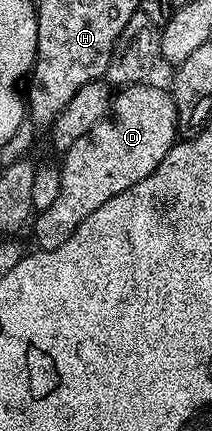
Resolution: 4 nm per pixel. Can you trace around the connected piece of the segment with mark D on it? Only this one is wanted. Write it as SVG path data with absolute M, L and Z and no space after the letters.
M144 82L118 90L111 103L111 114L100 123L96 123L86 135L75 141L75 145L71 145L69 151L64 152L65 164L60 164L59 167L61 172L59 197L31 223L33 239L40 250L59 249L59 245L63 245L63 241L67 241L71 233L79 229L81 222L91 213L95 213L99 205L103 205L103 201L111 201L111 197L123 193L123 189L131 189L131 185L143 181L143 177L151 174L159 165L159 161L167 157L174 143L178 142L177 110L173 104L172 94L166 88L164 91L161 87L149 86L148 82Z

